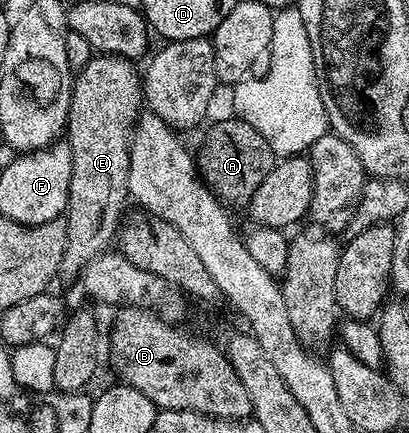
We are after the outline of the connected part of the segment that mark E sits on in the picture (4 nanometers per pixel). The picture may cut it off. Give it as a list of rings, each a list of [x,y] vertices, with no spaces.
[[[105,54],[91,55],[88,66],[84,66],[73,77],[70,90],[70,113],[64,129],[65,143],[72,150],[72,182],[64,219],[66,222],[66,245],[64,258],[60,258],[58,276],[61,279],[77,281],[82,269],[97,256],[102,255],[115,243],[123,223],[122,211],[130,200],[128,186],[128,166],[130,165],[130,136],[134,133],[134,123],[144,108],[142,99],[142,76],[131,61],[122,56]]]

